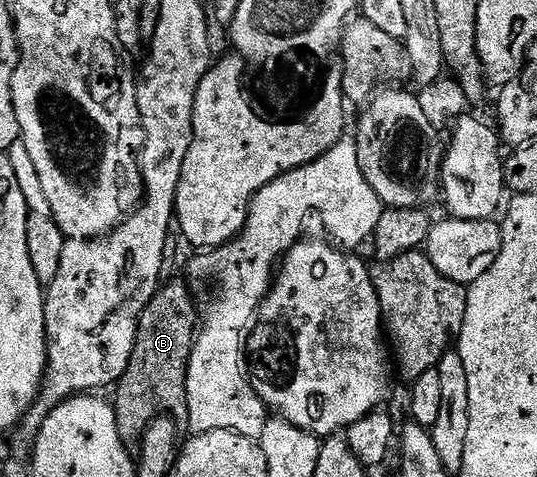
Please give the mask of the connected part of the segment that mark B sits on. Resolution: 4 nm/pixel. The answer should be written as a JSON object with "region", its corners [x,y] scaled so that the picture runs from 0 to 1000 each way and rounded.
{"region":[[[341,591],[298,597],[259,665],[248,746],[240,746],[236,776],[222,790],[210,832],[218,897],[233,931],[257,929],[285,878],[331,870],[331,860],[335,866],[335,845],[343,841],[343,811],[348,807],[348,765],[374,675],[372,652],[363,652],[358,602]]]}

